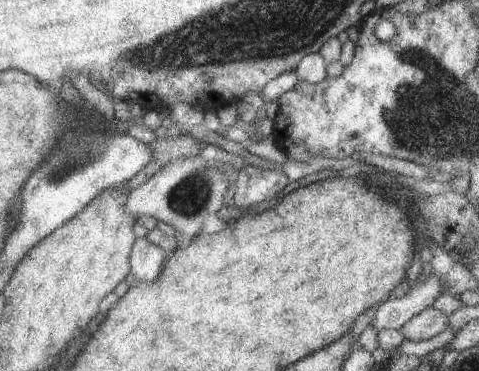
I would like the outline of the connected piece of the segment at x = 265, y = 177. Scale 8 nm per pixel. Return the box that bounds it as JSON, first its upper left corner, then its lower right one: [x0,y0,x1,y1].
[228,165,289,209]

